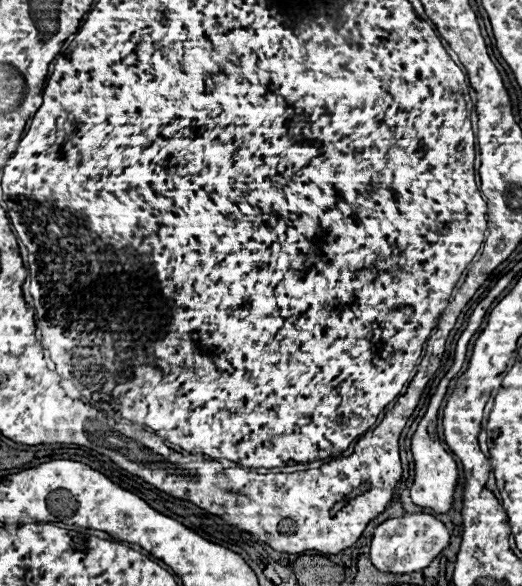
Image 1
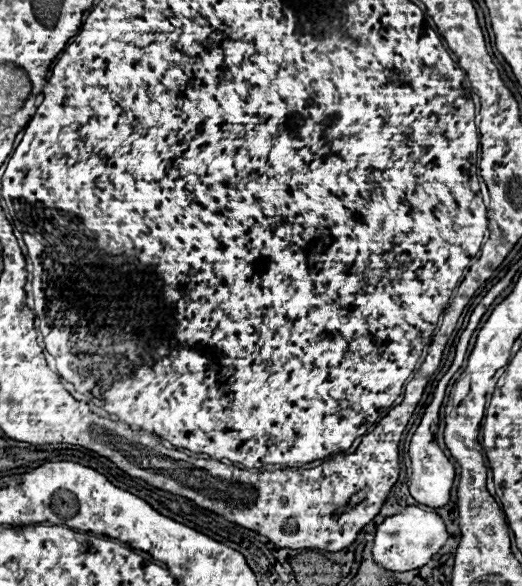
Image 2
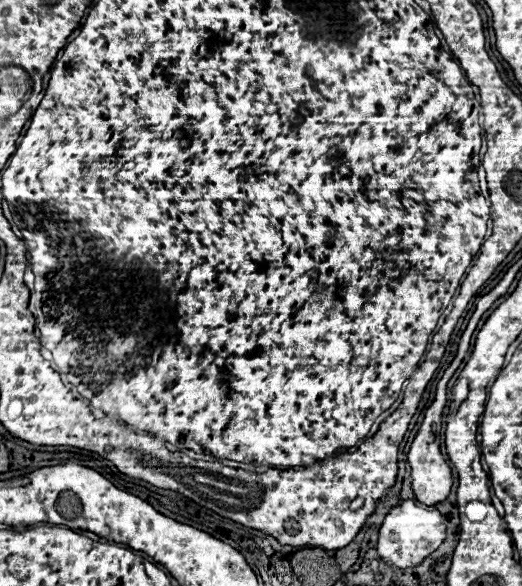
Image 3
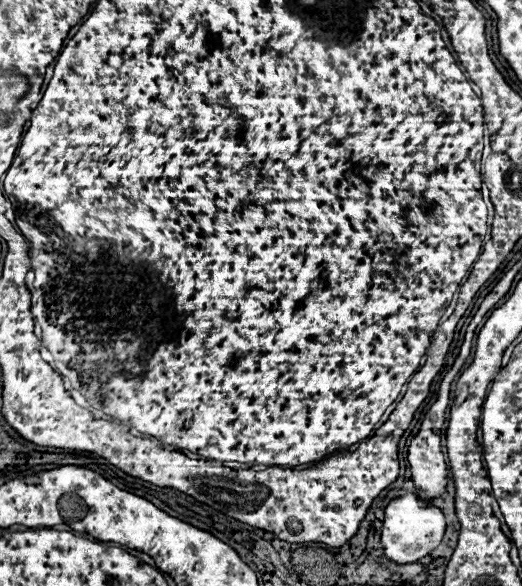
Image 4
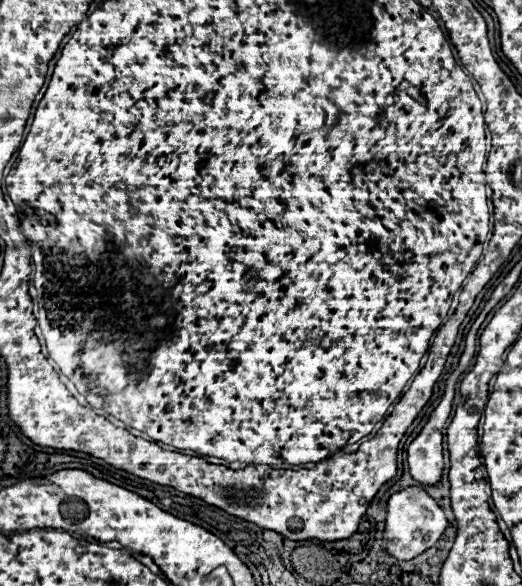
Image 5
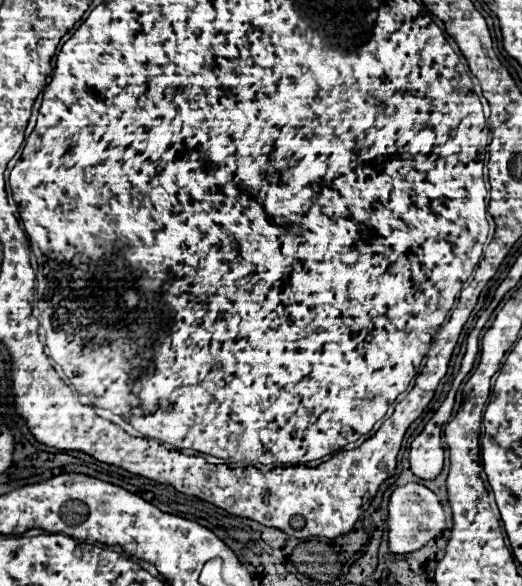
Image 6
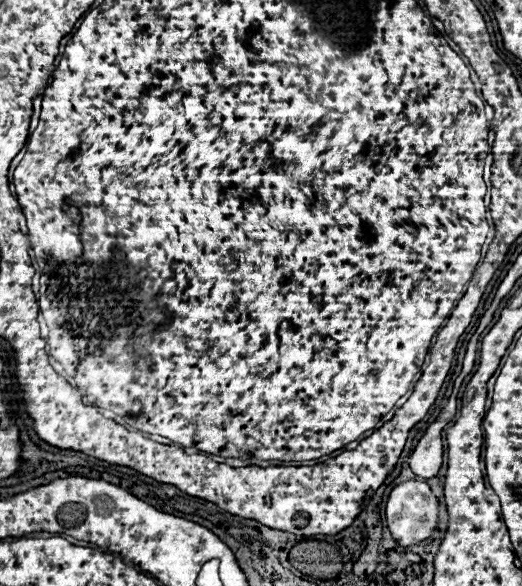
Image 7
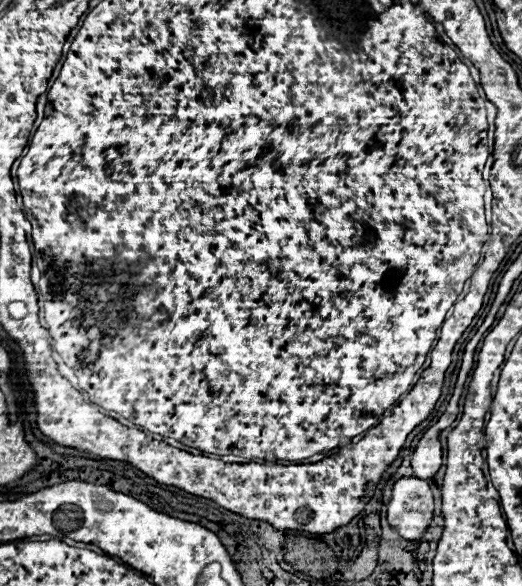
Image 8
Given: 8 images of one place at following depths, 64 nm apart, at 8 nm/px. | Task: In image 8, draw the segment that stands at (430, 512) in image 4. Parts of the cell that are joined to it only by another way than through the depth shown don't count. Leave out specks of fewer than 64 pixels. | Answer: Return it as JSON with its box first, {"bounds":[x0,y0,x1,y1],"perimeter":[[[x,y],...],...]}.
{"bounds":[388,478,434,540],"perimeter":[[[400,478],[392,488],[388,524],[406,540],[420,540],[434,518],[434,498],[428,480]]]}

